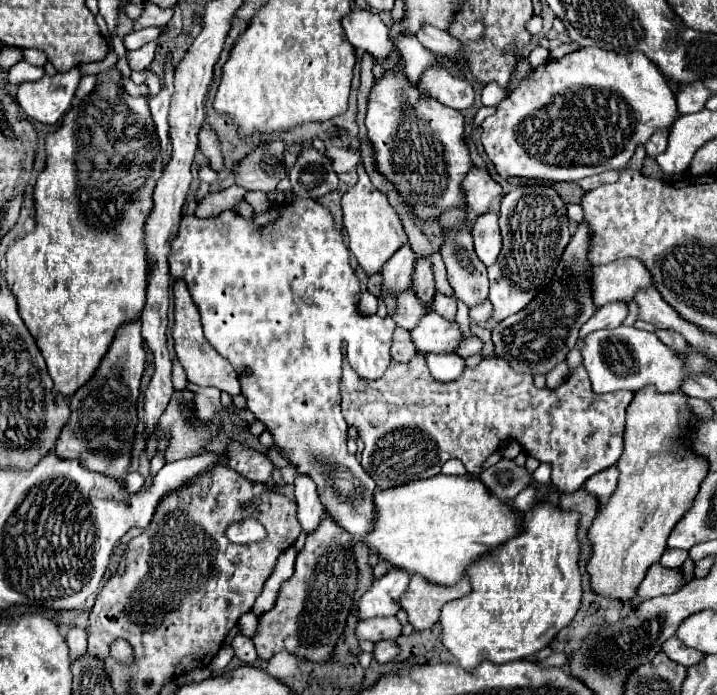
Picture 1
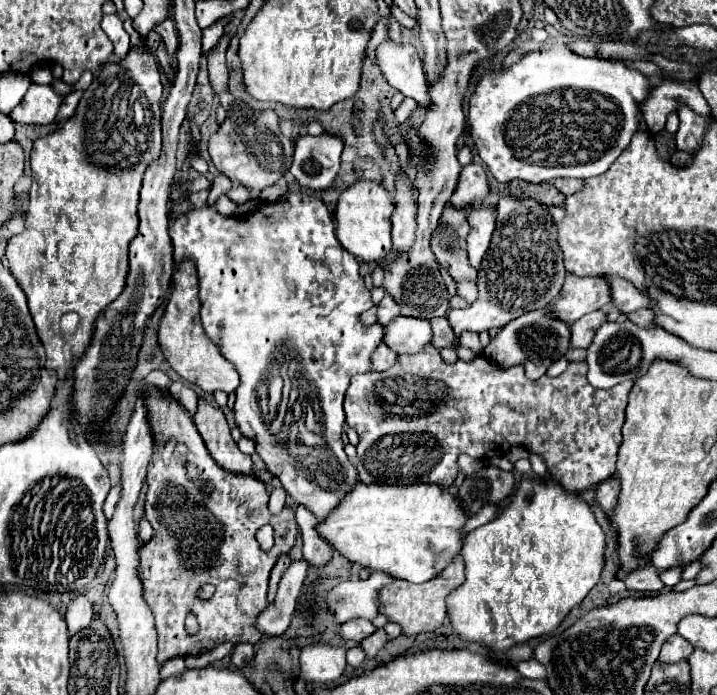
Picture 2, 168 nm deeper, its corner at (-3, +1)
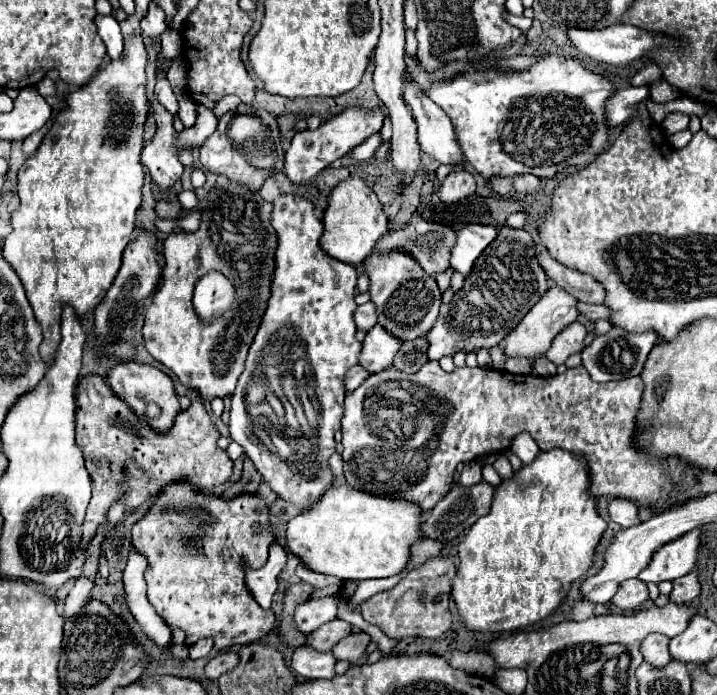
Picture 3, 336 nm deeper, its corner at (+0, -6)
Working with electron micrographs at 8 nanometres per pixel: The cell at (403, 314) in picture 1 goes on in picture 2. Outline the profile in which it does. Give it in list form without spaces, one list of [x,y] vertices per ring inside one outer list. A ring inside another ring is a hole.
[[[386,295],[378,305],[378,321],[388,325],[396,317],[400,317],[400,305],[392,299],[392,295]]]

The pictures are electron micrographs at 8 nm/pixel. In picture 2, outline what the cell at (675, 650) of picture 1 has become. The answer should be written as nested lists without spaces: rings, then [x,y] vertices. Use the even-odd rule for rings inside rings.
[[[674,635],[674,637],[670,637],[670,639],[662,645],[660,661],[664,661],[664,663],[678,663],[678,661],[688,659],[692,651],[694,651],[694,647],[692,647],[684,637]]]

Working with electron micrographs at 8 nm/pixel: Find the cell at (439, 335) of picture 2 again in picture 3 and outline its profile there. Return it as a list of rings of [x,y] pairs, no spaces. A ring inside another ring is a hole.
[[[417,338],[399,348],[391,368],[401,372],[417,372],[425,362],[425,338]]]

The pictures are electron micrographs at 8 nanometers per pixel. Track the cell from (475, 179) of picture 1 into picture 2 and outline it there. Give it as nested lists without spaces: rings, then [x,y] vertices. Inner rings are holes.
[[[470,163],[462,167],[460,181],[456,185],[456,193],[452,195],[452,205],[456,209],[468,209],[472,201],[482,201],[490,193],[490,183],[484,167],[480,163]]]

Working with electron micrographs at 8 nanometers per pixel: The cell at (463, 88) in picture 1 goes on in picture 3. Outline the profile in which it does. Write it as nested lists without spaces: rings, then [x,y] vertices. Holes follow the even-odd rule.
[[[375,134],[375,136],[371,136],[367,142],[363,142],[361,146],[357,146],[357,148],[351,152],[351,158],[353,158],[355,162],[369,160],[369,158],[373,156],[373,152],[379,148],[379,144],[381,144],[381,136]]]

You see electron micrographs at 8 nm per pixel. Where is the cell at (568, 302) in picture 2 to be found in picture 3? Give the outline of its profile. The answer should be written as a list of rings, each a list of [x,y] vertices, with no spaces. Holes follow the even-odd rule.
[[[553,286],[545,296],[541,296],[541,300],[521,318],[521,322],[515,326],[515,330],[503,340],[501,348],[505,352],[507,358],[537,358],[543,356],[549,350],[549,344],[553,340],[553,336],[557,336],[557,332],[561,332],[565,326],[569,326],[571,322],[575,322],[575,318],[579,316],[577,308],[575,308],[577,300],[573,296],[569,296],[567,292],[561,292],[561,288]]]

